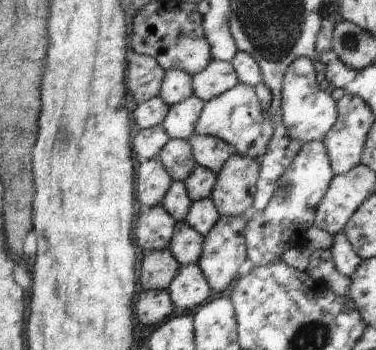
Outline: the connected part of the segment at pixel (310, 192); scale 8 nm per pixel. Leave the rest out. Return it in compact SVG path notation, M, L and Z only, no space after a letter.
M308 142L286 168L286 172L276 180L274 196L261 212L246 219L244 238L246 256L255 266L268 266L282 261L282 254L288 249L306 247L304 233L315 219L316 207L328 190L334 176L330 159L323 142Z

